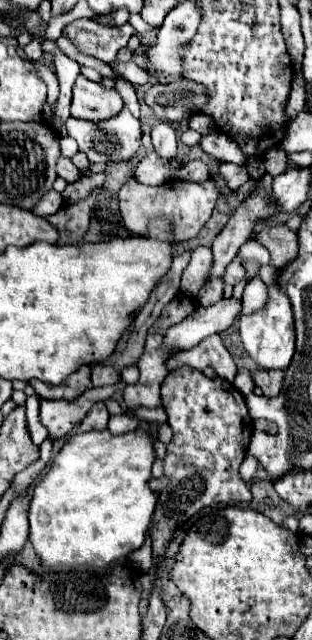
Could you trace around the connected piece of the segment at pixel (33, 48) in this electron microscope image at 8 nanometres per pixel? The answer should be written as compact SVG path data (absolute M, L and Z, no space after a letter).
M44 37L32 39L32 41L24 47L24 53L26 53L26 57L28 57L30 61L38 61L38 59L42 57L42 41L44 41Z

